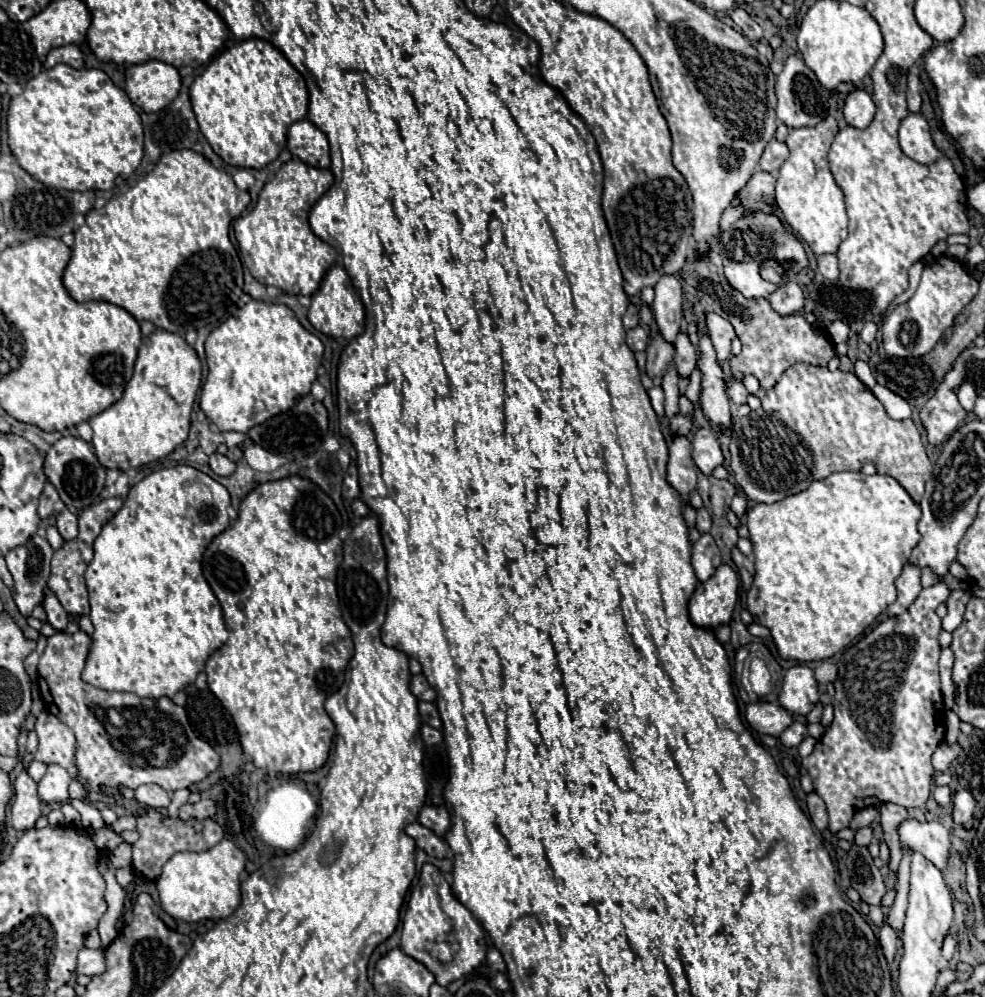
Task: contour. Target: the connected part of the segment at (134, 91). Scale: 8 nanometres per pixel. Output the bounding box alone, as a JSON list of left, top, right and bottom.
[125,60,181,112]

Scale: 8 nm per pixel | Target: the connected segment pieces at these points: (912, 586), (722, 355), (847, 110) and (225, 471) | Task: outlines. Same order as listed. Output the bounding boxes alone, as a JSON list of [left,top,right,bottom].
[[885,564,921,618],[705,312,735,362],[843,88,875,128],[209,452,235,476]]

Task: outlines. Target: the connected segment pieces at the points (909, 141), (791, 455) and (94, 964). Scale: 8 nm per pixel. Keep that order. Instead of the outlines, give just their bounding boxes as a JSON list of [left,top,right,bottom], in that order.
[[899,114,945,166],[729,364,933,504],[77,948,107,976]]

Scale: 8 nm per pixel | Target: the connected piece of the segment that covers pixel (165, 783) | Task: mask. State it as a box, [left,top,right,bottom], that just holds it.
[39,630,219,792]

